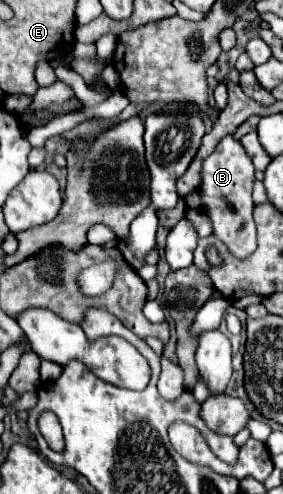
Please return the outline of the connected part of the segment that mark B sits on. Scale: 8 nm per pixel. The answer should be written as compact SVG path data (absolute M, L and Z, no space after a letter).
M224 137L216 149L202 163L200 181L200 203L208 219L212 221L214 235L224 241L234 257L248 257L256 251L256 225L252 221L252 185L254 185L254 165L244 153L242 145L232 137Z

